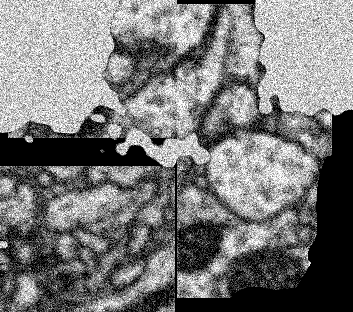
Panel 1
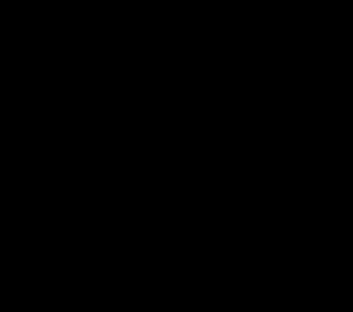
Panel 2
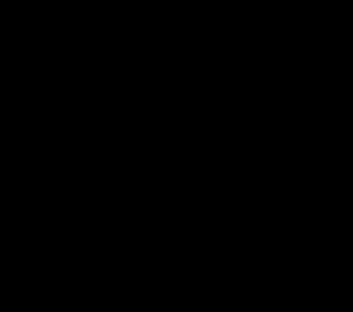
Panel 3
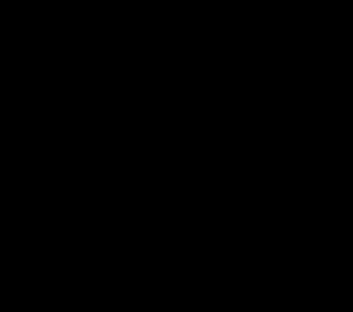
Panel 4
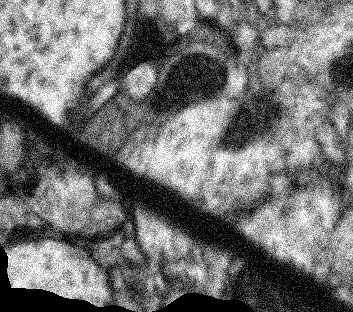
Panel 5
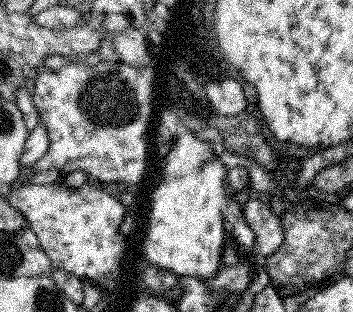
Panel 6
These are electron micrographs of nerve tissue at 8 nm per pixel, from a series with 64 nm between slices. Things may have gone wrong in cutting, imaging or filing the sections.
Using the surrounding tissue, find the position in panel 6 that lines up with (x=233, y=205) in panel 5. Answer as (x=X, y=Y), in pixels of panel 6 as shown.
(x=117, y=173)

